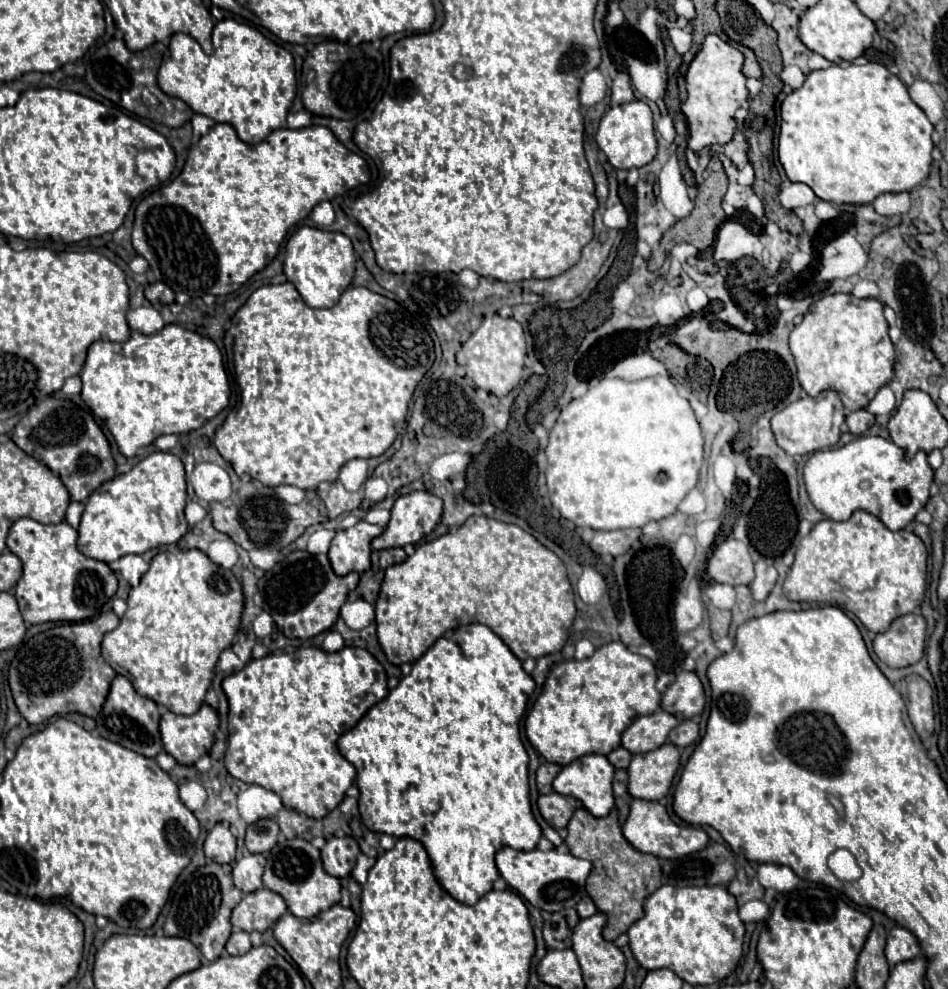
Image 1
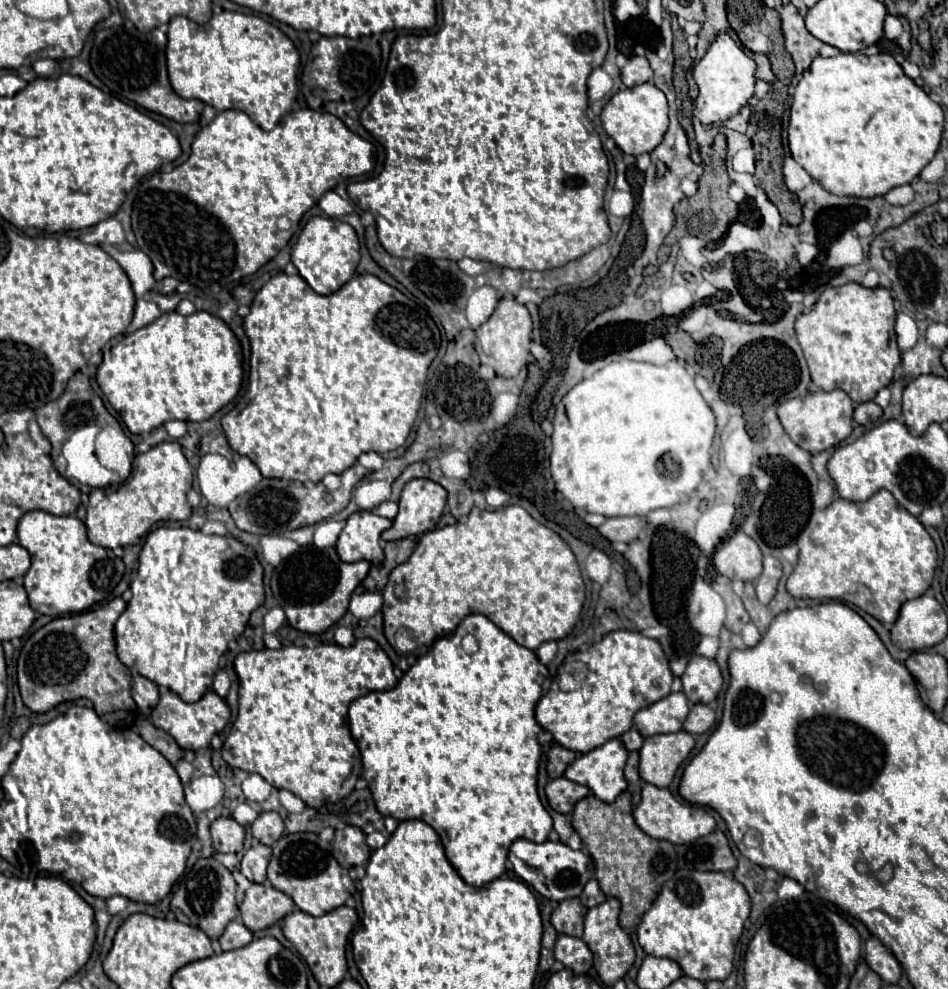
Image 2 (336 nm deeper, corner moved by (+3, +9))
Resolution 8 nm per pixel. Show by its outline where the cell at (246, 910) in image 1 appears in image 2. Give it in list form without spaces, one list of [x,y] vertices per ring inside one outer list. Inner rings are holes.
[[[269,881],[253,883],[245,891],[243,903],[239,907],[241,919],[245,927],[249,927],[251,931],[261,931],[275,925],[293,909],[295,909],[293,899],[275,889]]]

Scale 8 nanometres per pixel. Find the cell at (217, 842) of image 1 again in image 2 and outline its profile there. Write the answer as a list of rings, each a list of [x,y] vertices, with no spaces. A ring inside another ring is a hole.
[[[219,817],[211,825],[213,847],[219,853],[237,853],[245,843],[245,829],[233,817]]]

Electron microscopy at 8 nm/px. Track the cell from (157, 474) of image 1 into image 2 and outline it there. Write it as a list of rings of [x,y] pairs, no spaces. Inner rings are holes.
[[[161,443],[147,453],[139,453],[127,480],[113,493],[93,489],[87,507],[87,533],[89,541],[101,547],[135,545],[159,521],[183,521],[191,517],[187,491],[193,485],[193,467],[183,455],[179,443]]]

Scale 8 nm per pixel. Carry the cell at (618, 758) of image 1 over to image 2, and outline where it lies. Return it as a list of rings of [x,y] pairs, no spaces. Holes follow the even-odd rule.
[[[633,727],[633,729],[629,729],[627,733],[621,735],[621,741],[625,743],[627,751],[639,751],[641,745],[643,745],[643,735]]]

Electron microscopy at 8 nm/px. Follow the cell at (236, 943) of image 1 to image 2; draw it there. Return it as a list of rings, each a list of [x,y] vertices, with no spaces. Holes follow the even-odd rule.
[[[231,921],[225,933],[219,937],[219,943],[223,951],[231,951],[231,949],[245,947],[247,943],[251,943],[251,939],[253,939],[253,933],[241,921]]]

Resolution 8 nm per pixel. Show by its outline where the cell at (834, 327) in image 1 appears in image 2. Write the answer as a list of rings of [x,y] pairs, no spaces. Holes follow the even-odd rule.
[[[847,283],[841,287],[825,289],[809,313],[803,313],[795,323],[795,333],[803,355],[807,359],[813,383],[823,391],[843,389],[855,403],[873,401],[877,391],[887,387],[893,379],[895,367],[901,363],[901,351],[895,341],[895,305],[889,289],[867,289],[859,283]]]

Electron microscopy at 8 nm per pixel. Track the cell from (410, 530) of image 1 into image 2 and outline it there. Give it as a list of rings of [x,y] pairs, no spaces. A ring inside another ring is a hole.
[[[411,479],[399,499],[399,515],[381,535],[385,541],[405,539],[435,529],[447,503],[447,491],[431,479]]]

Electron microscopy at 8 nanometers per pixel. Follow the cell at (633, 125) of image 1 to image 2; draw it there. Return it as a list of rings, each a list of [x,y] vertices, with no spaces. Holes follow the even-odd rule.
[[[643,83],[631,89],[617,91],[603,107],[601,121],[607,135],[615,139],[617,147],[623,153],[641,155],[641,153],[651,153],[663,141],[663,135],[669,125],[667,113],[669,113],[669,105],[667,105],[665,93],[657,89],[653,83]]]

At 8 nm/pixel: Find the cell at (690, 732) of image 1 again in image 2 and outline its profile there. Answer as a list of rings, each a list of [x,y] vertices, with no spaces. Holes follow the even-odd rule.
[[[697,703],[691,707],[691,713],[687,715],[683,729],[691,735],[701,735],[709,731],[715,725],[715,711],[703,703]]]

